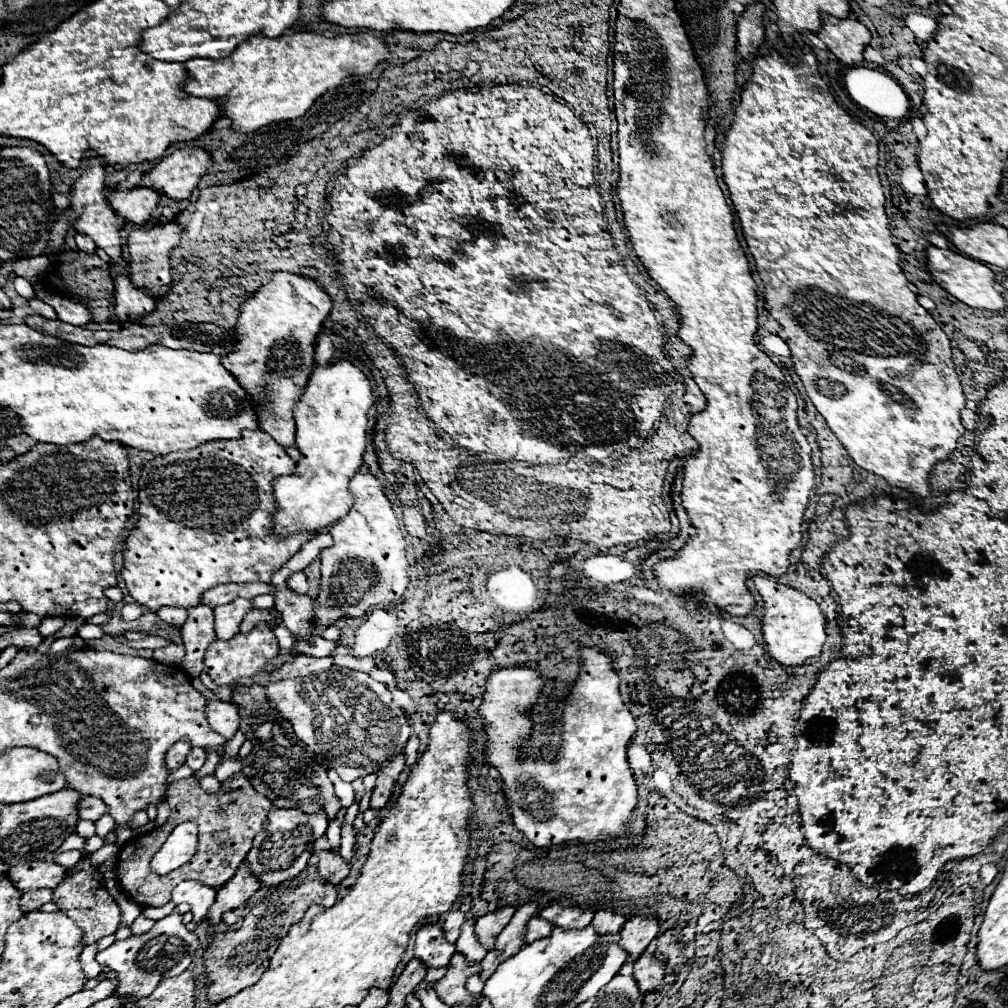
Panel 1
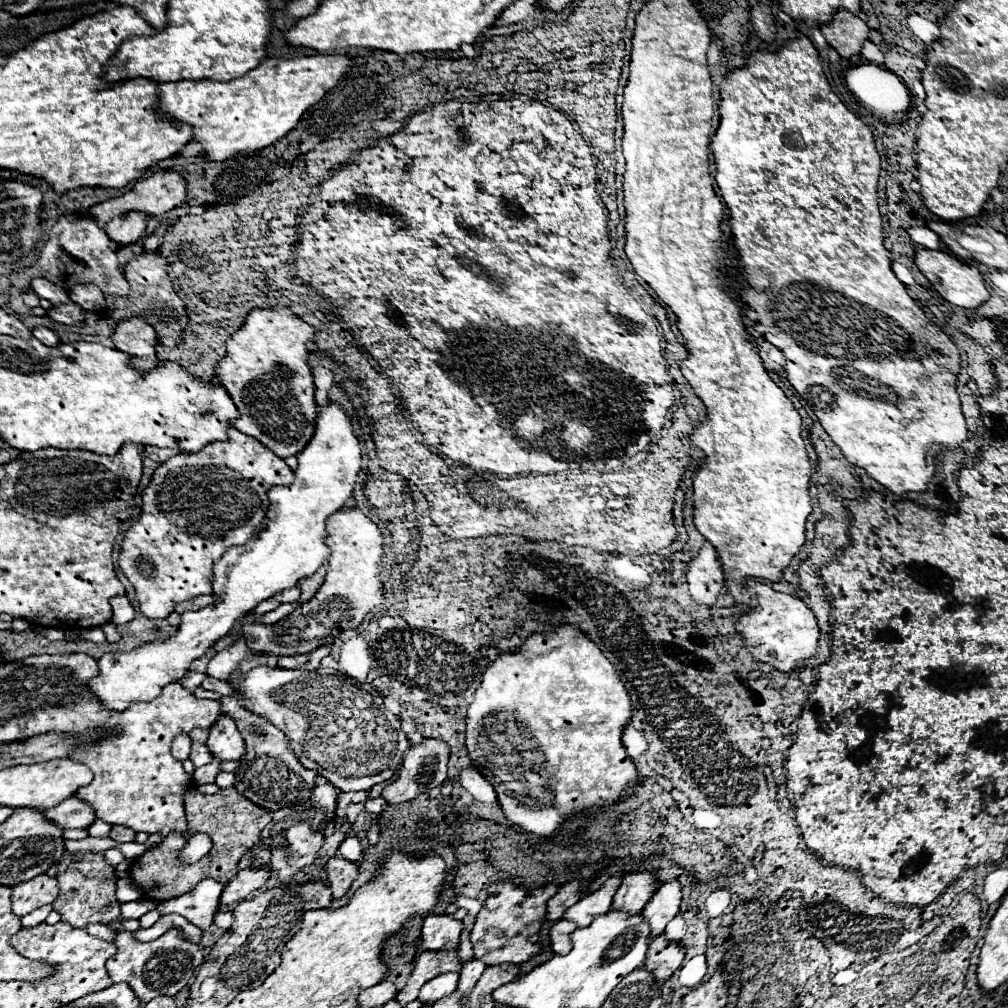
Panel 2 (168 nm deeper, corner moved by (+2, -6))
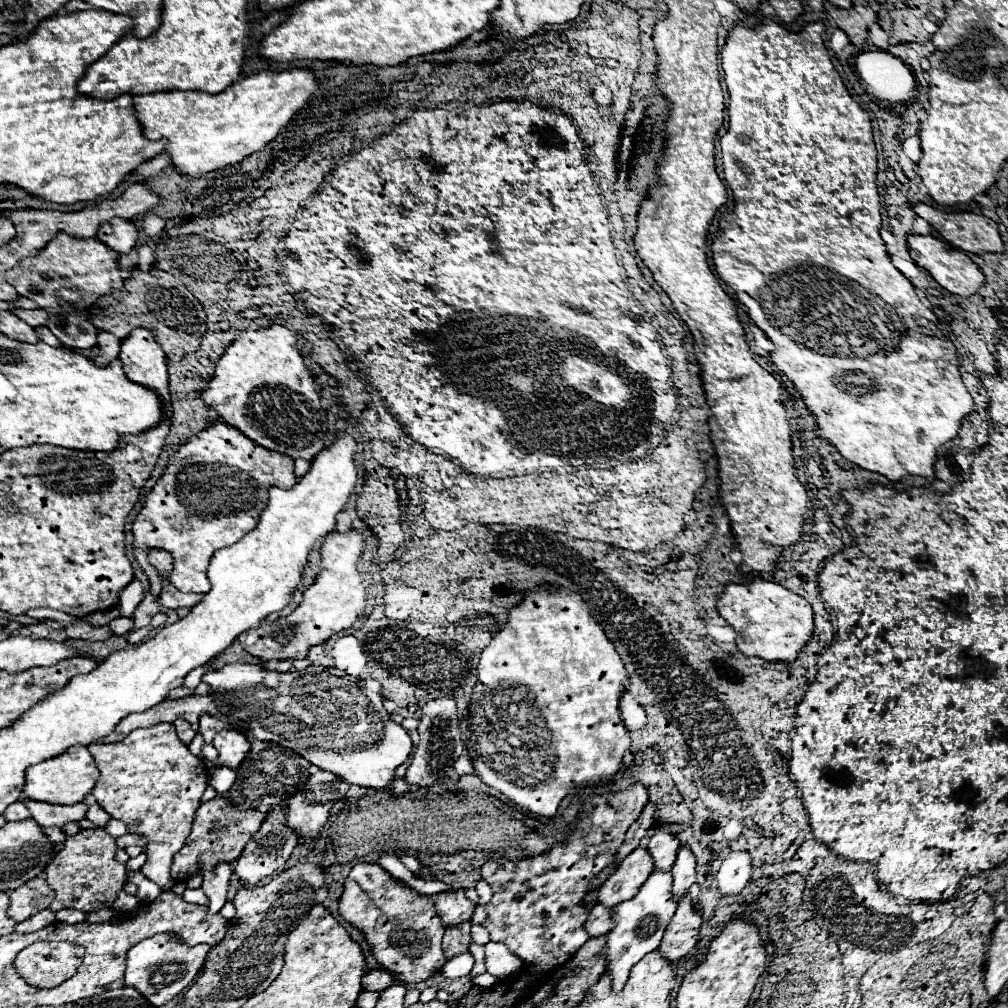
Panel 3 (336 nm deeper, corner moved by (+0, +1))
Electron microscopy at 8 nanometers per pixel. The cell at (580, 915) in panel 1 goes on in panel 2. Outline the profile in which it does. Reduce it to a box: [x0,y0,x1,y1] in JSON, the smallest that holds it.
[563,873,621,927]

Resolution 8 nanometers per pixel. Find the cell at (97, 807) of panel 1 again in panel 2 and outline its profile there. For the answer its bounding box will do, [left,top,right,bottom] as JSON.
[45,797,97,829]

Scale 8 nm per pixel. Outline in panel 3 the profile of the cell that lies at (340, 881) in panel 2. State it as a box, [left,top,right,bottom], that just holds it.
[339,862,447,982]

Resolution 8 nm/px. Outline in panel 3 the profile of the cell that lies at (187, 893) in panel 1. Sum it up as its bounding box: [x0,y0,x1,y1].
[203,864,231,914]

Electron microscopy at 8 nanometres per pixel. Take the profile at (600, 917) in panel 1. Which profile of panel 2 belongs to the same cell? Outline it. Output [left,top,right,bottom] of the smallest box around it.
[611,871,657,915]

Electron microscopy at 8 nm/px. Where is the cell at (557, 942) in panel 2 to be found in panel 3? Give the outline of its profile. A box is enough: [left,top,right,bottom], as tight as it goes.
[585,904,615,936]

